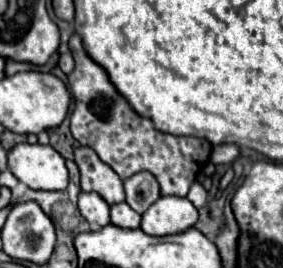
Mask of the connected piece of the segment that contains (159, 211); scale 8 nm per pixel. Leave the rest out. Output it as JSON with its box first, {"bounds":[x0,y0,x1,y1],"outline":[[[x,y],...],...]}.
{"bounds":[141,196,197,236],"outline":[[[161,196],[143,214],[141,230],[151,236],[165,236],[173,232],[183,232],[197,222],[197,208],[181,196]]]}

